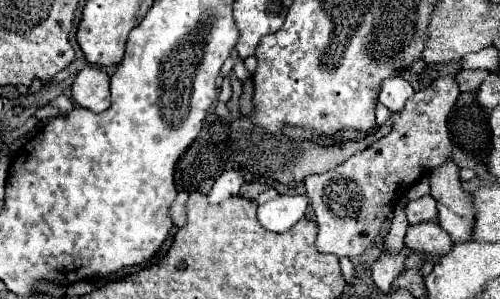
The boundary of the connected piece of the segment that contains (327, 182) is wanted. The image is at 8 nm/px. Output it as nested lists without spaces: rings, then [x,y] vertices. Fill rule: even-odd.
[[[456,75],[438,77],[432,85],[406,101],[404,111],[396,115],[394,127],[384,139],[372,143],[336,169],[312,175],[304,181],[318,223],[316,249],[320,253],[356,257],[366,251],[378,237],[384,219],[396,207],[396,201],[406,195],[410,185],[428,175],[428,169],[446,161],[452,151],[446,121],[458,95]]]

